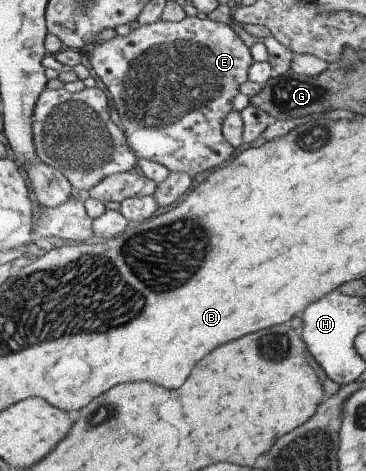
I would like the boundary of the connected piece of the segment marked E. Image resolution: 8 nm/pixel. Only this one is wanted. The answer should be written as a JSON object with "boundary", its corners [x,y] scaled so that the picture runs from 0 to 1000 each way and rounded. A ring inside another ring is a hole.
{"boundary":[[[560,34],[505,36],[489,49],[462,49],[432,42],[426,47],[380,53],[380,59],[363,62],[347,76],[317,76],[298,87],[270,87],[260,91],[254,108],[240,117],[243,130],[260,159],[276,168],[292,193],[298,193],[303,221],[314,227],[331,248],[331,265],[347,295],[347,308],[358,312],[369,333],[377,338],[407,338],[410,342],[445,350],[462,365],[511,367],[522,378],[571,363],[582,355],[601,355],[626,344],[637,333],[639,314],[620,304],[620,295],[607,287],[607,268],[615,248],[634,236],[637,210],[653,200],[653,185],[669,172],[678,172],[675,151],[691,132],[680,100],[664,91],[658,79],[631,59],[634,49],[593,49]]]}

